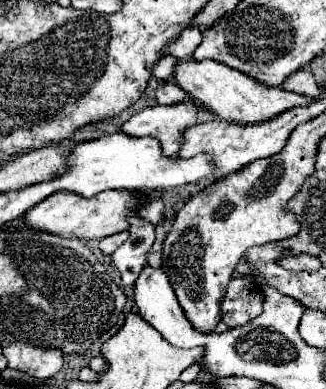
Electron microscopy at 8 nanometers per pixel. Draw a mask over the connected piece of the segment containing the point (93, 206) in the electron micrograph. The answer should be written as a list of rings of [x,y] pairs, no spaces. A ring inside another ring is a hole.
[[[107,191],[91,199],[71,193],[53,193],[27,211],[23,221],[35,231],[47,231],[51,235],[61,235],[63,239],[103,239],[127,229],[127,217],[135,213],[139,203],[141,199],[133,191]]]

